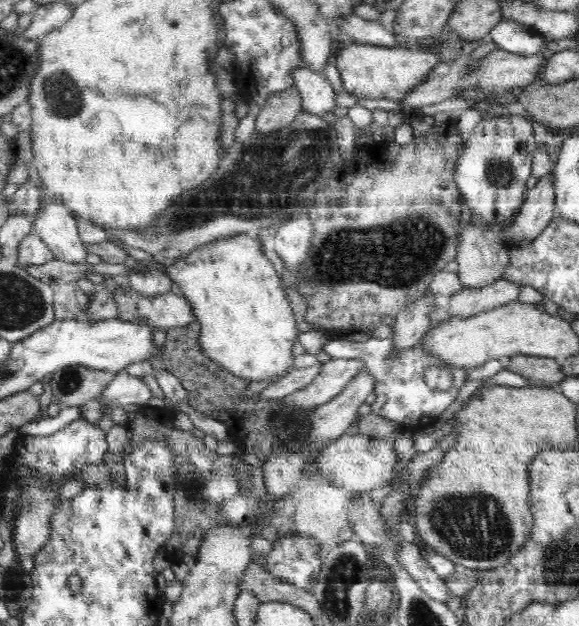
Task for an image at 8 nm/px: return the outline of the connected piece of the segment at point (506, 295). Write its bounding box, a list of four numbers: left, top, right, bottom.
[447,278,520,316]

